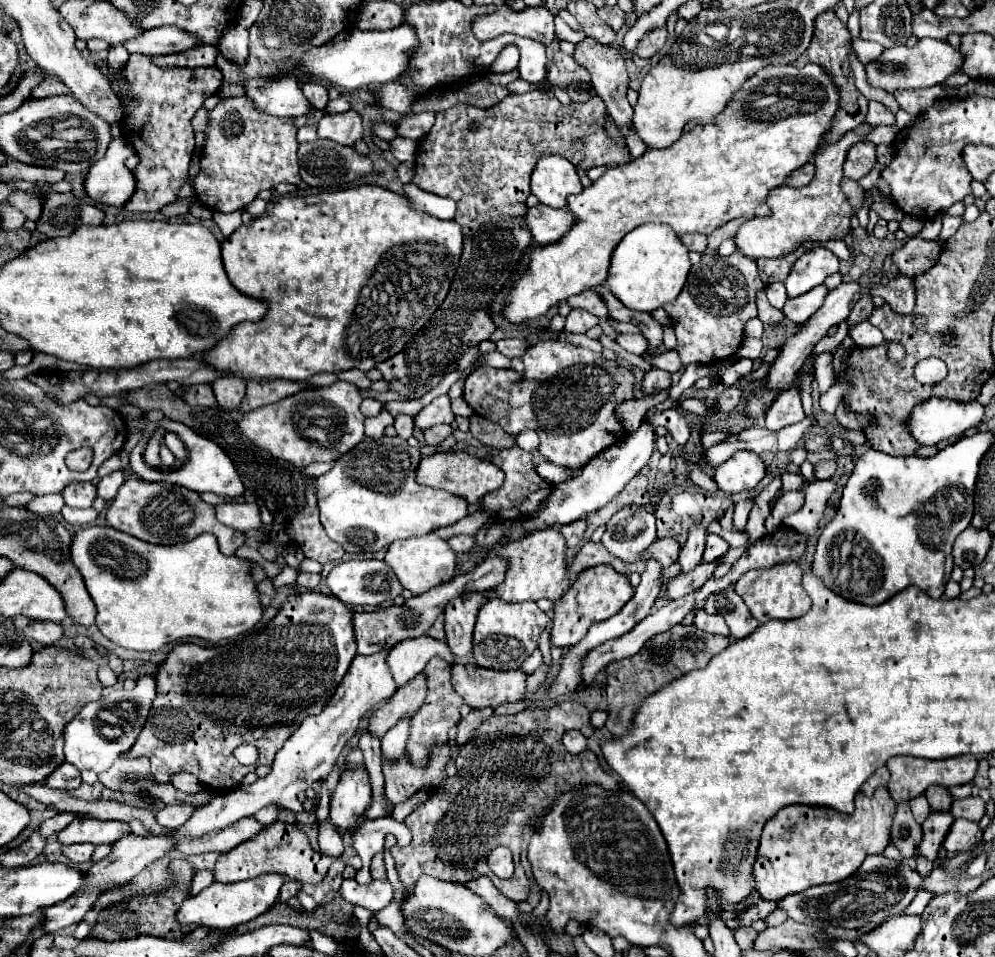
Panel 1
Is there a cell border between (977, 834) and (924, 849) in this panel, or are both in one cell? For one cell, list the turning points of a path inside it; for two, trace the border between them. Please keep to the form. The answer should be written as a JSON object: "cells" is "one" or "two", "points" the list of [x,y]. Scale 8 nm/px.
{"cells":"two","points":[[943,853],[943,843],[945,842],[947,835],[949,834],[949,829],[951,829],[951,825],[953,825],[954,819]]}

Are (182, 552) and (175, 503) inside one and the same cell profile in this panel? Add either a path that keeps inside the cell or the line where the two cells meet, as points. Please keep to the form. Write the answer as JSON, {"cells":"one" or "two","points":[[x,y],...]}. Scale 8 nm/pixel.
{"cells":"two","points":[[154,544],[164,546],[176,545],[184,541],[191,541],[191,539],[198,537],[201,533],[207,532]]}

